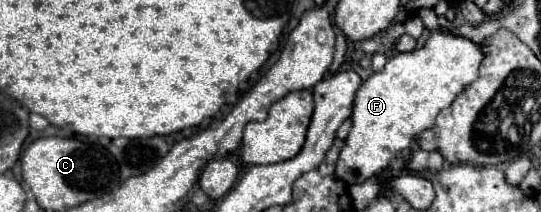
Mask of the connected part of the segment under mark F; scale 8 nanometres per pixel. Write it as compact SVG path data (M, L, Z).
M431 32L419 50L399 52L389 58L385 68L363 80L355 94L353 126L345 138L333 176L341 178L347 186L363 184L377 176L377 172L411 144L413 136L431 128L437 114L479 76L481 60L481 44L443 32Z

